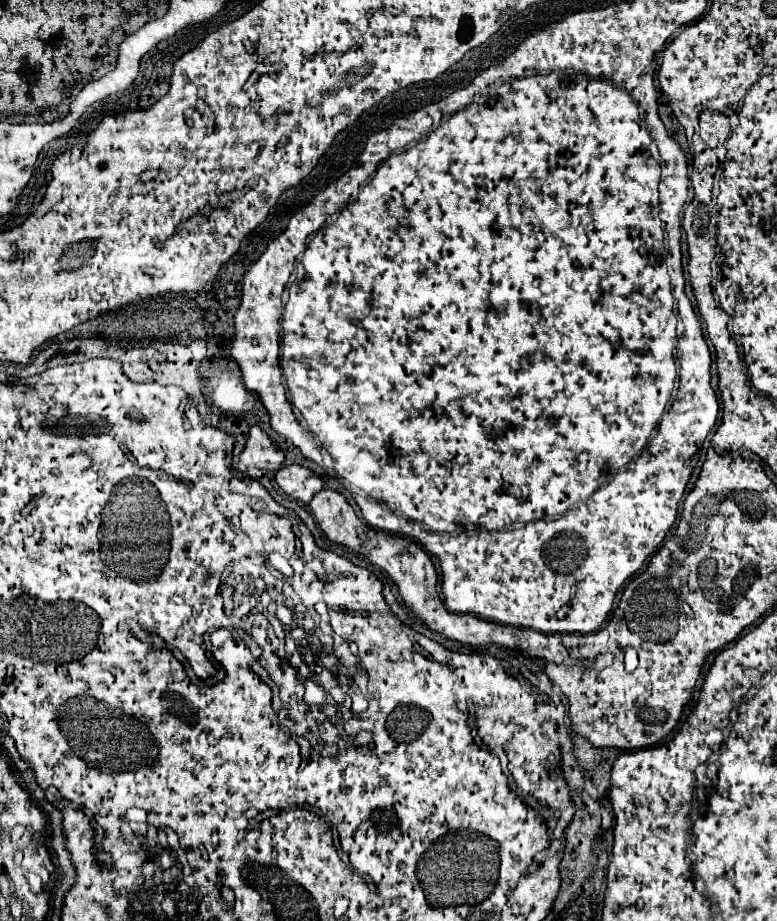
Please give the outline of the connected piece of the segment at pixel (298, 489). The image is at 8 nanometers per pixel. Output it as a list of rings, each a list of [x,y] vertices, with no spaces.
[[[285,465],[275,473],[277,485],[295,501],[309,503],[317,491],[321,491],[323,483],[319,475],[303,465]]]

